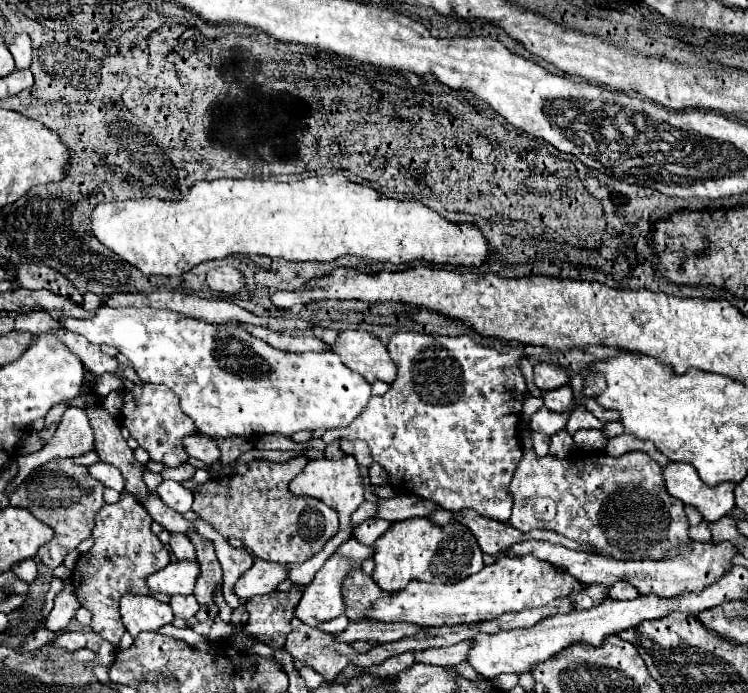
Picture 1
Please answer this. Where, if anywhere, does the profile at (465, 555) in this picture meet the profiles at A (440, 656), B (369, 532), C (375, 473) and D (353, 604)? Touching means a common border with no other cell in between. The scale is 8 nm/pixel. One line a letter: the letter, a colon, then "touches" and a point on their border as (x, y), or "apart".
A: apart
B: touches (383, 534)
C: apart
D: touches (378, 585)

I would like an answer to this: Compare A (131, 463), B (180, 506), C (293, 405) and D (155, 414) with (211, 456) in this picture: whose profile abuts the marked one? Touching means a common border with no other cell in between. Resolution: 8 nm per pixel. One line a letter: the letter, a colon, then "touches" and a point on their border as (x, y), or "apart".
A: apart
B: apart
C: touches (211, 437)
D: touches (184, 445)

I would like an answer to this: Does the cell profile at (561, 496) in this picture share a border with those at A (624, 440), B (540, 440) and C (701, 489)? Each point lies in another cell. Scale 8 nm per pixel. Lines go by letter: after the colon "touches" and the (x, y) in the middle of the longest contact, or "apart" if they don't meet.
A: touches (635, 450)
B: touches (539, 454)
C: touches (667, 490)

